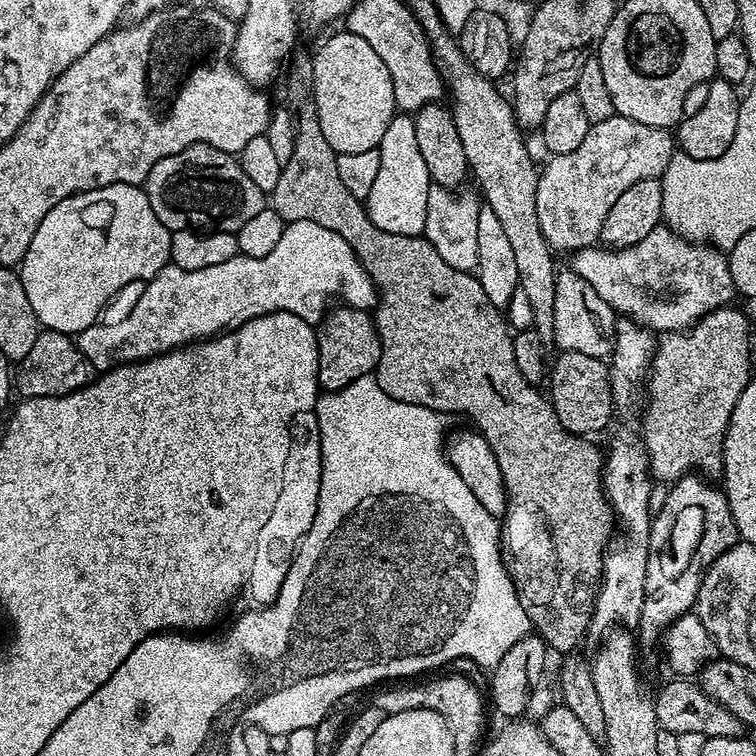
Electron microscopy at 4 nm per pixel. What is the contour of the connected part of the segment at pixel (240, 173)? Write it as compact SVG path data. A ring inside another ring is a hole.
M195 144L154 162L142 187L150 198L150 206L154 206L154 214L158 214L158 222L171 233L203 230L235 234L266 206L265 192L246 178L239 159L209 144Z

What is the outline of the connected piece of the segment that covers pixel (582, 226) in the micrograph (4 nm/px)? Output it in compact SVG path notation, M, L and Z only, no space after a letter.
M611 116L606 122L589 124L586 138L570 154L558 154L549 159L549 164L539 169L538 194L538 226L542 226L542 234L548 247L557 253L574 254L581 248L593 247L600 240L600 231L606 222L606 214L618 202L618 197L625 190L630 190L634 182L654 180L664 175L674 151L674 136L669 129L658 126L642 126L642 122L634 122L625 116Z

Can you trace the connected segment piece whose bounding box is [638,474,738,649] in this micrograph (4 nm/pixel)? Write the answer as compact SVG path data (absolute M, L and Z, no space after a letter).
M696 474L683 476L671 485L664 505L652 518L652 529L648 539L648 557L646 558L646 578L644 579L644 601L642 614L638 621L638 644L641 649L657 647L661 639L662 630L673 624L679 616L693 611L696 606L696 595L700 583L709 566L720 557L723 552L729 552L738 542L736 523L732 511L728 509L728 498L719 487L711 488L707 479Z

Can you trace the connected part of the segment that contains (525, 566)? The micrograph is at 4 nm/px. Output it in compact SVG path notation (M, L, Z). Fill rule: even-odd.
M299 52L286 65L288 81L284 84L283 100L296 125L294 154L283 165L282 178L278 178L278 186L270 193L270 206L285 222L318 222L318 226L326 226L326 230L334 230L334 234L346 238L366 274L370 274L381 303L380 309L378 304L374 312L382 346L374 375L383 390L403 400L442 406L446 403L444 384L452 387L451 411L472 419L471 427L486 438L502 469L509 503L508 513L502 517L502 552L515 595L520 597L520 607L526 610L535 635L551 651L553 648L563 654L575 653L580 639L588 636L588 621L596 609L596 594L604 575L604 553L618 524L604 491L605 453L598 445L591 444L591 439L567 432L562 422L558 422L549 397L522 378L518 362L514 362L513 333L505 313L486 298L486 290L482 290L473 273L454 270L423 235L390 234L370 222L367 207L342 183L336 161L338 153L326 142L326 134L322 134L314 98L313 53ZM440 292L444 292L444 336L436 334L438 328L426 326L426 310L440 300Z

